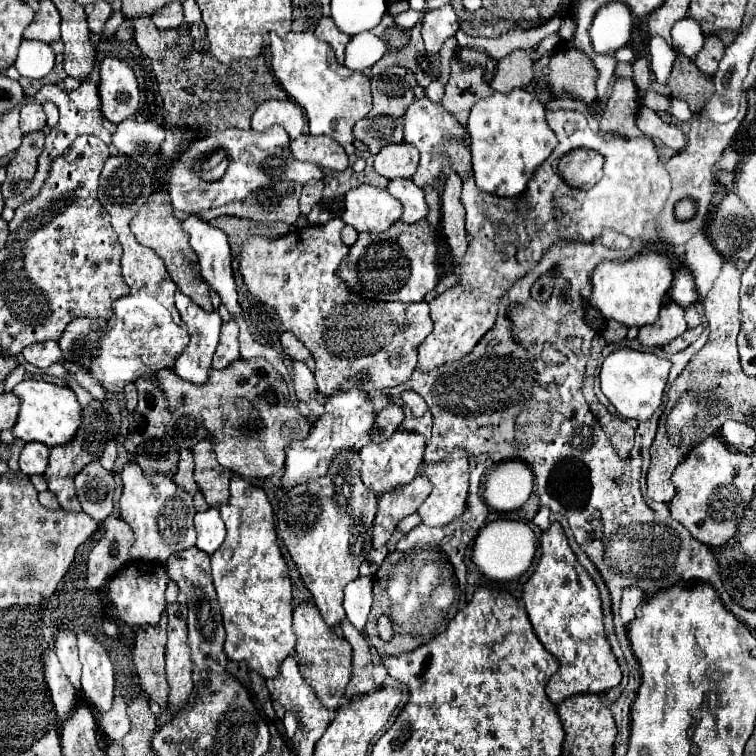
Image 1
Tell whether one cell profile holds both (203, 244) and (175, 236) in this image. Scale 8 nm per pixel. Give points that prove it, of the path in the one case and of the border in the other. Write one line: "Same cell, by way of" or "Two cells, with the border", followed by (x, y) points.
Two cells, with the border (182, 222), (184, 231), (188, 232), (190, 245), (197, 253), (197, 262), (200, 264), (202, 277), (211, 287), (211, 290)

